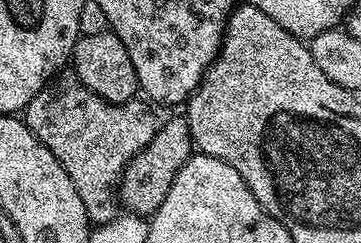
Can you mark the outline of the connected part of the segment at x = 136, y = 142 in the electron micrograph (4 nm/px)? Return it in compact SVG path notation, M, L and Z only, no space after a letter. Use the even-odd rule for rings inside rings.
M68 74L49 82L26 105L23 118L31 133L55 153L55 161L67 169L67 177L71 177L79 197L83 197L90 224L111 222L119 215L115 196L125 166L151 145L159 120L153 116L154 108L148 102L134 97L125 103L108 103L84 87L76 74Z

